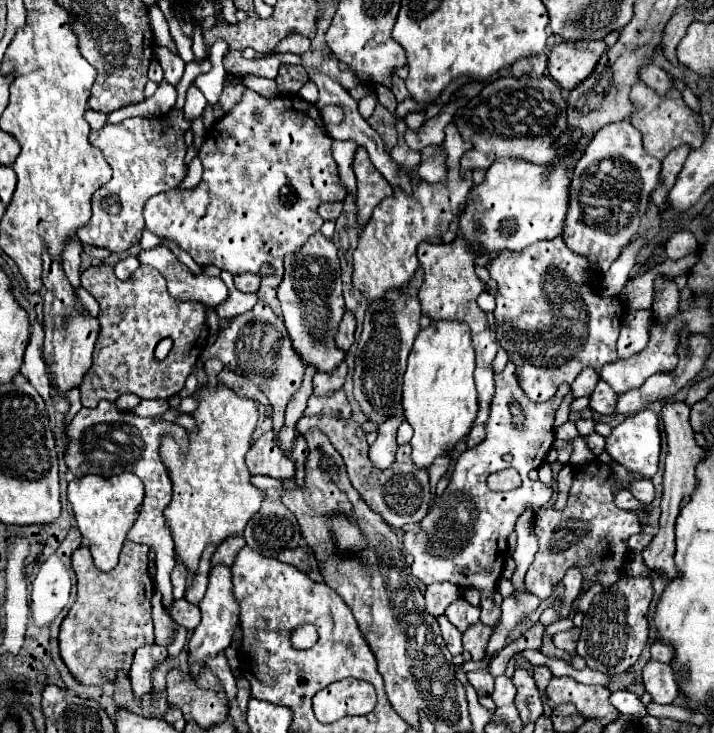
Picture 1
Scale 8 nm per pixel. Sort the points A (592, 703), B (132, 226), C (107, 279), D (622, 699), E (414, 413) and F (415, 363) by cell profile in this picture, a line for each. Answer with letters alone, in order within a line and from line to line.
A
B
C
D
E F

